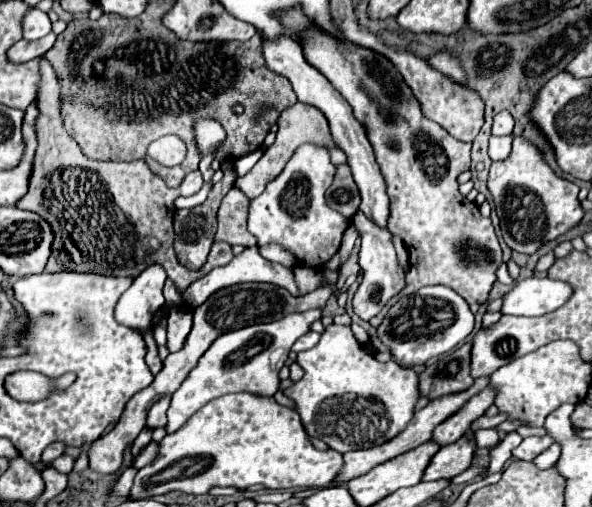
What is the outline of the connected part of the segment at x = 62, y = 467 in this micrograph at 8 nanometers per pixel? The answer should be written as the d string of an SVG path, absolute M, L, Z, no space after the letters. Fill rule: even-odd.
M60 455L54 463L52 463L60 473L70 473L72 471L72 467L74 467L74 457L72 455Z

